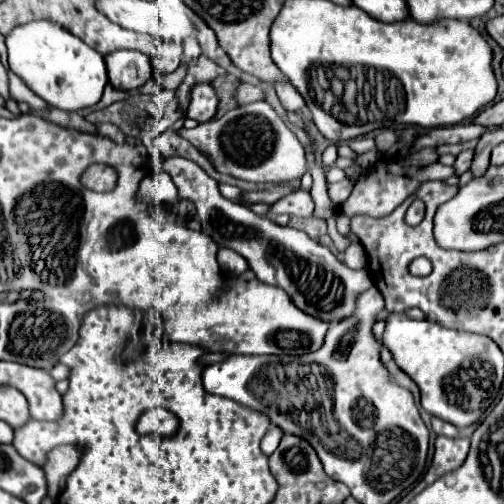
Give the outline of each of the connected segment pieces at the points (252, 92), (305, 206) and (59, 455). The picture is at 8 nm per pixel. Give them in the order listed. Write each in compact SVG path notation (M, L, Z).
M240 81L238 87L236 87L236 95L234 95L234 97L236 97L236 103L238 103L238 105L244 105L244 103L254 103L254 101L264 99L264 91L262 91L262 87L258 87L258 85Z
M294 191L286 197L282 197L280 201L276 201L270 207L270 214L273 215L290 215L290 217L310 217L314 211L314 201L310 197L308 191Z
M60 445L48 453L44 463L44 473L48 485L48 495L56 499L66 485L68 475L76 469L80 461L80 445Z

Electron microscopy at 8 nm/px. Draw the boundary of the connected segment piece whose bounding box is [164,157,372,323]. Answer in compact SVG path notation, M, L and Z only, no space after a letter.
M170 157L164 161L164 171L170 173L174 185L178 187L178 195L196 205L202 231L210 235L218 247L228 247L240 253L262 283L282 287L298 309L326 323L354 315L358 295L372 287L372 277L366 269L348 269L330 253L330 249L312 241L306 233L292 227L280 227L274 221L252 213L246 205L224 199L216 181L194 161Z

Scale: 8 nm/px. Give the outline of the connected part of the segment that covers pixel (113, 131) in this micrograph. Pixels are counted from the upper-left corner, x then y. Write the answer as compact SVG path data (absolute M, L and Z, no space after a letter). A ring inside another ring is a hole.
M104 123L104 125L96 125L96 127L98 127L98 133L100 133L100 135L104 135L104 137L112 137L114 141L120 141L120 143L124 143L124 141L134 141L132 137L126 137L124 133L120 133L120 129L116 129L114 125Z

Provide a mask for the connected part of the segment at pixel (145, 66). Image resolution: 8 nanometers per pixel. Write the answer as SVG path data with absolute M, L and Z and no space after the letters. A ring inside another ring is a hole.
M114 51L106 59L108 83L114 89L130 91L142 87L148 79L152 79L152 65L150 59L140 51Z

